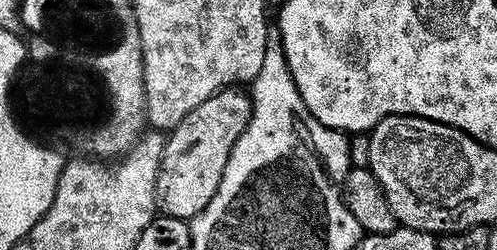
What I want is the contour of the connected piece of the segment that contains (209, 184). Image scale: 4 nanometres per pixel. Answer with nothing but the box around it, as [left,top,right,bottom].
[154,86,250,220]

